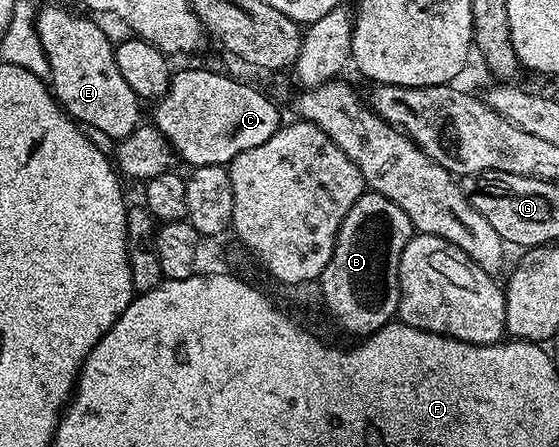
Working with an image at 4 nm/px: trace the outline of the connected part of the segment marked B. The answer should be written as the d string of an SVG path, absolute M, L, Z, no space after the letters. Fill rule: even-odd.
M364 194L349 208L335 237L333 256L317 280L327 310L348 330L358 336L370 336L386 326L399 313L399 261L405 244L416 233L415 226L385 196Z

